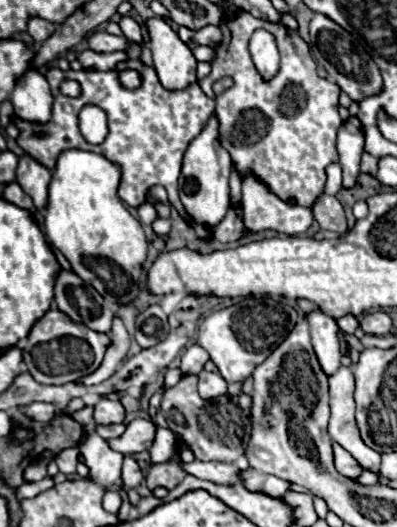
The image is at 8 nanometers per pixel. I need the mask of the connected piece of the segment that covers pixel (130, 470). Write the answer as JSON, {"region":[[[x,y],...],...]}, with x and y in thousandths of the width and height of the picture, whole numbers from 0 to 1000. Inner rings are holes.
{"region":[[[332,863],[312,867],[312,882],[307,882],[307,913],[317,924],[348,924],[348,917],[358,913],[358,894],[343,879],[343,871]]]}

